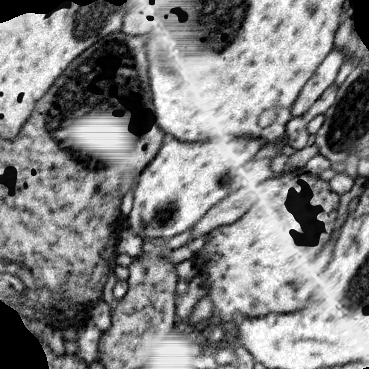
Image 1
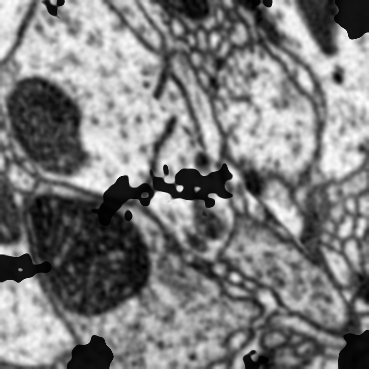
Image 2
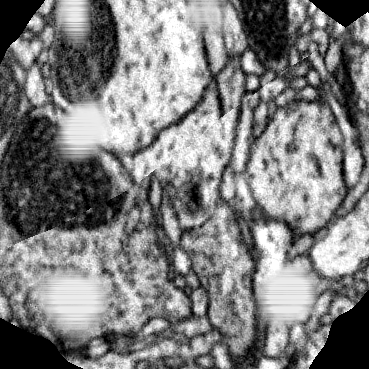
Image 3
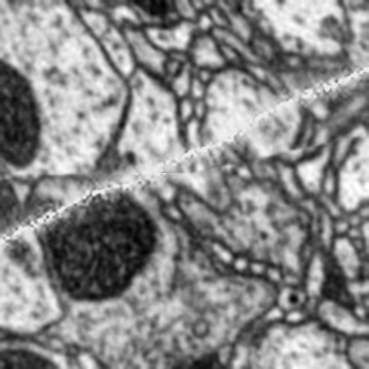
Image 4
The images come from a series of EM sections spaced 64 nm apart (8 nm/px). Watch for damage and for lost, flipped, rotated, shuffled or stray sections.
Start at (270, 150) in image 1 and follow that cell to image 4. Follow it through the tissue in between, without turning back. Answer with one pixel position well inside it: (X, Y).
(147, 57)

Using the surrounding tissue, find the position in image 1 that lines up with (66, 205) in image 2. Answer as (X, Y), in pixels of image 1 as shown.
(130, 69)

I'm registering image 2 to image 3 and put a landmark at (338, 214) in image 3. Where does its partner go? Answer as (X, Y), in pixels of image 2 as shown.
(318, 127)

